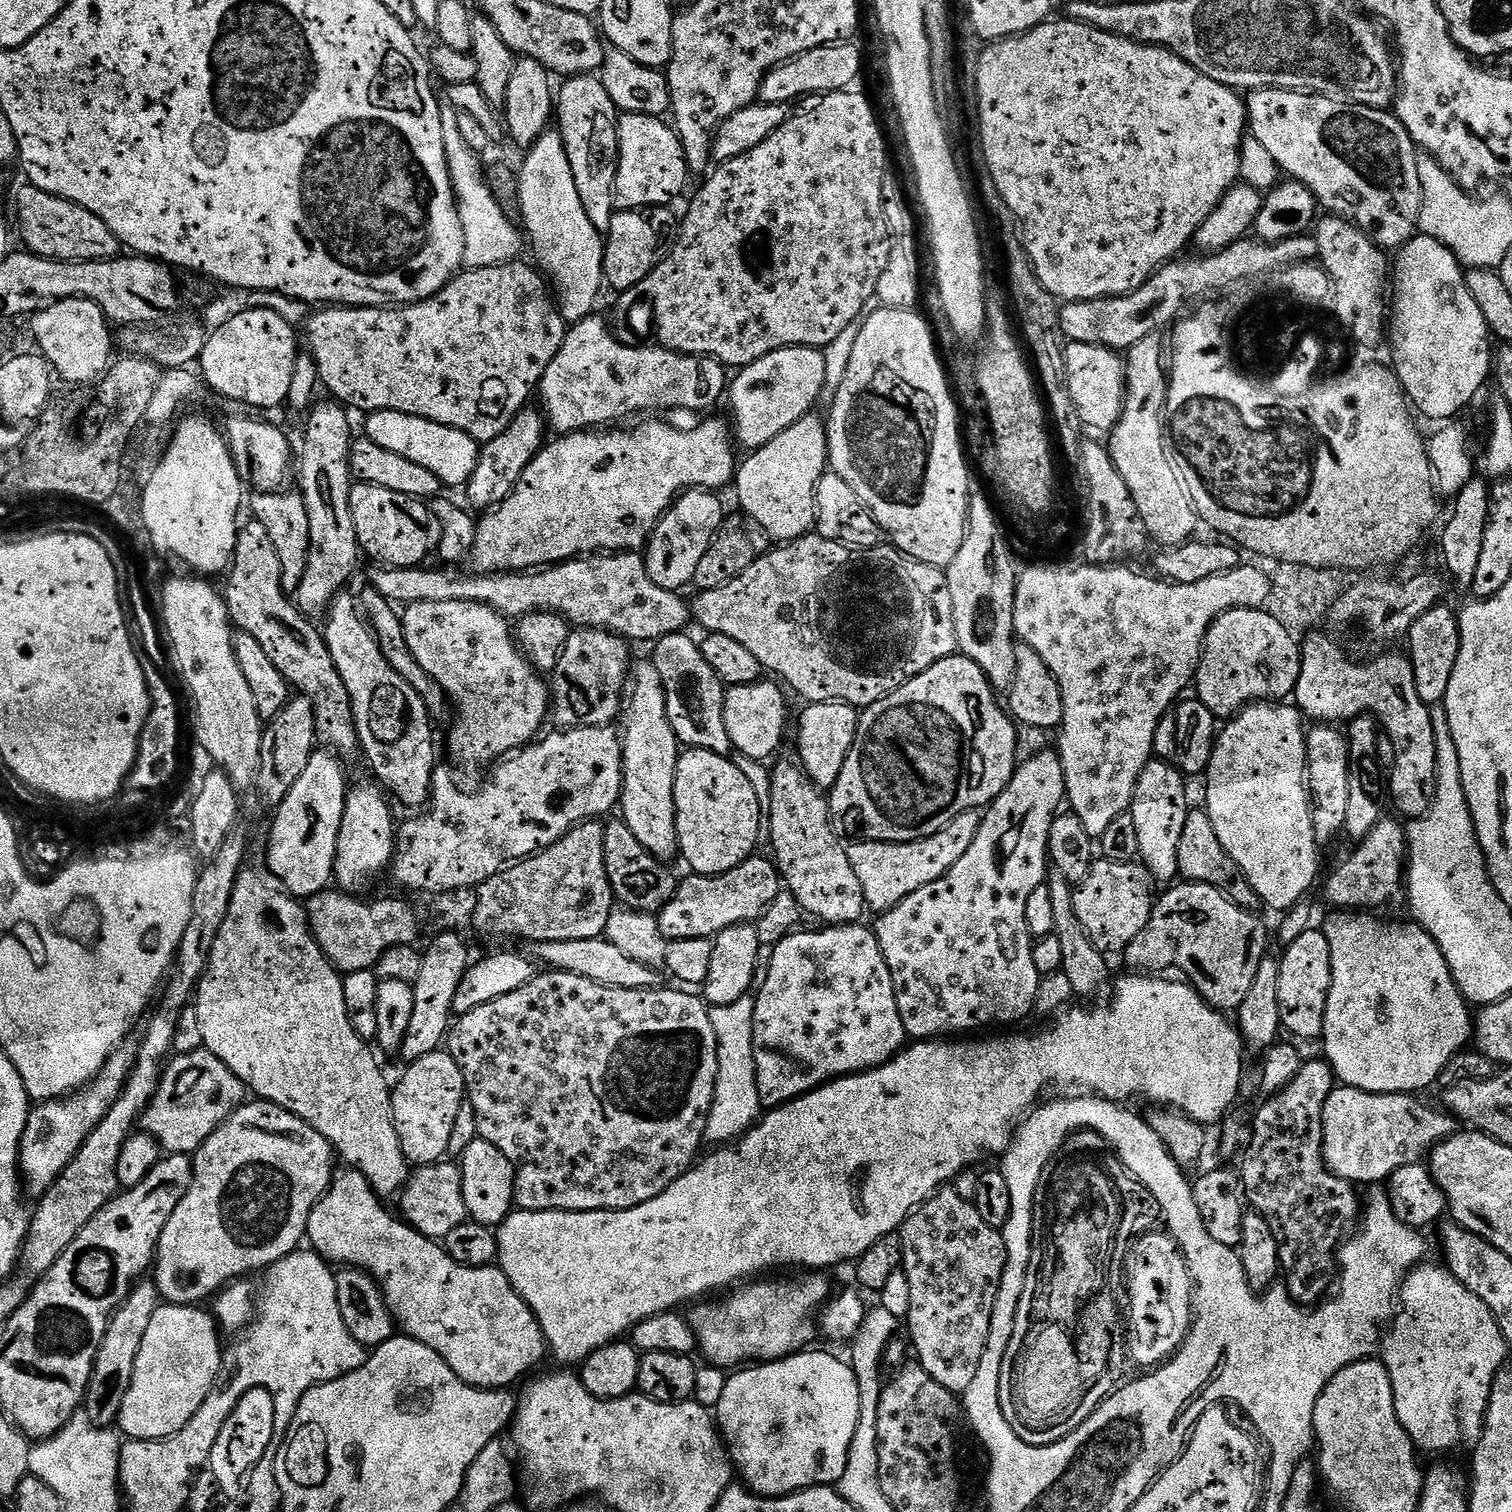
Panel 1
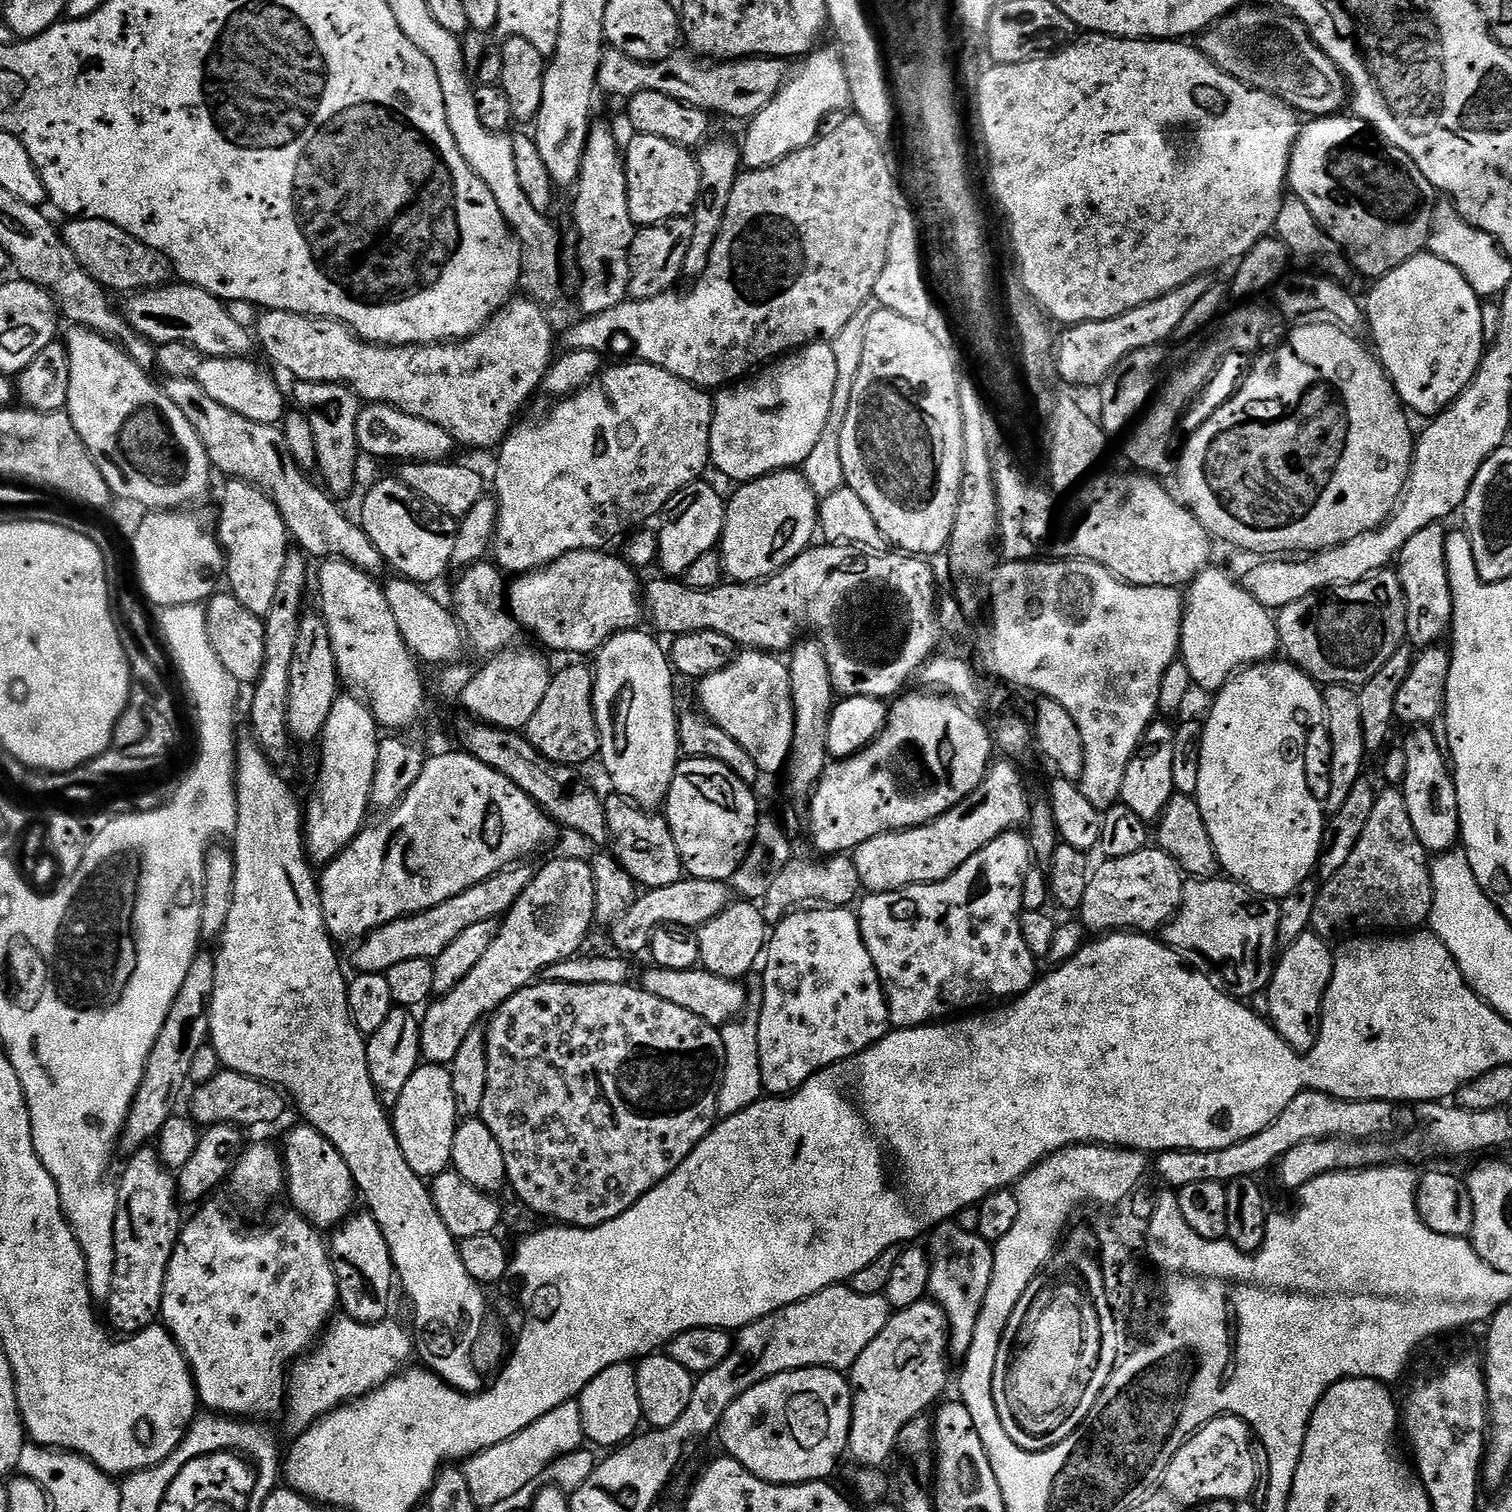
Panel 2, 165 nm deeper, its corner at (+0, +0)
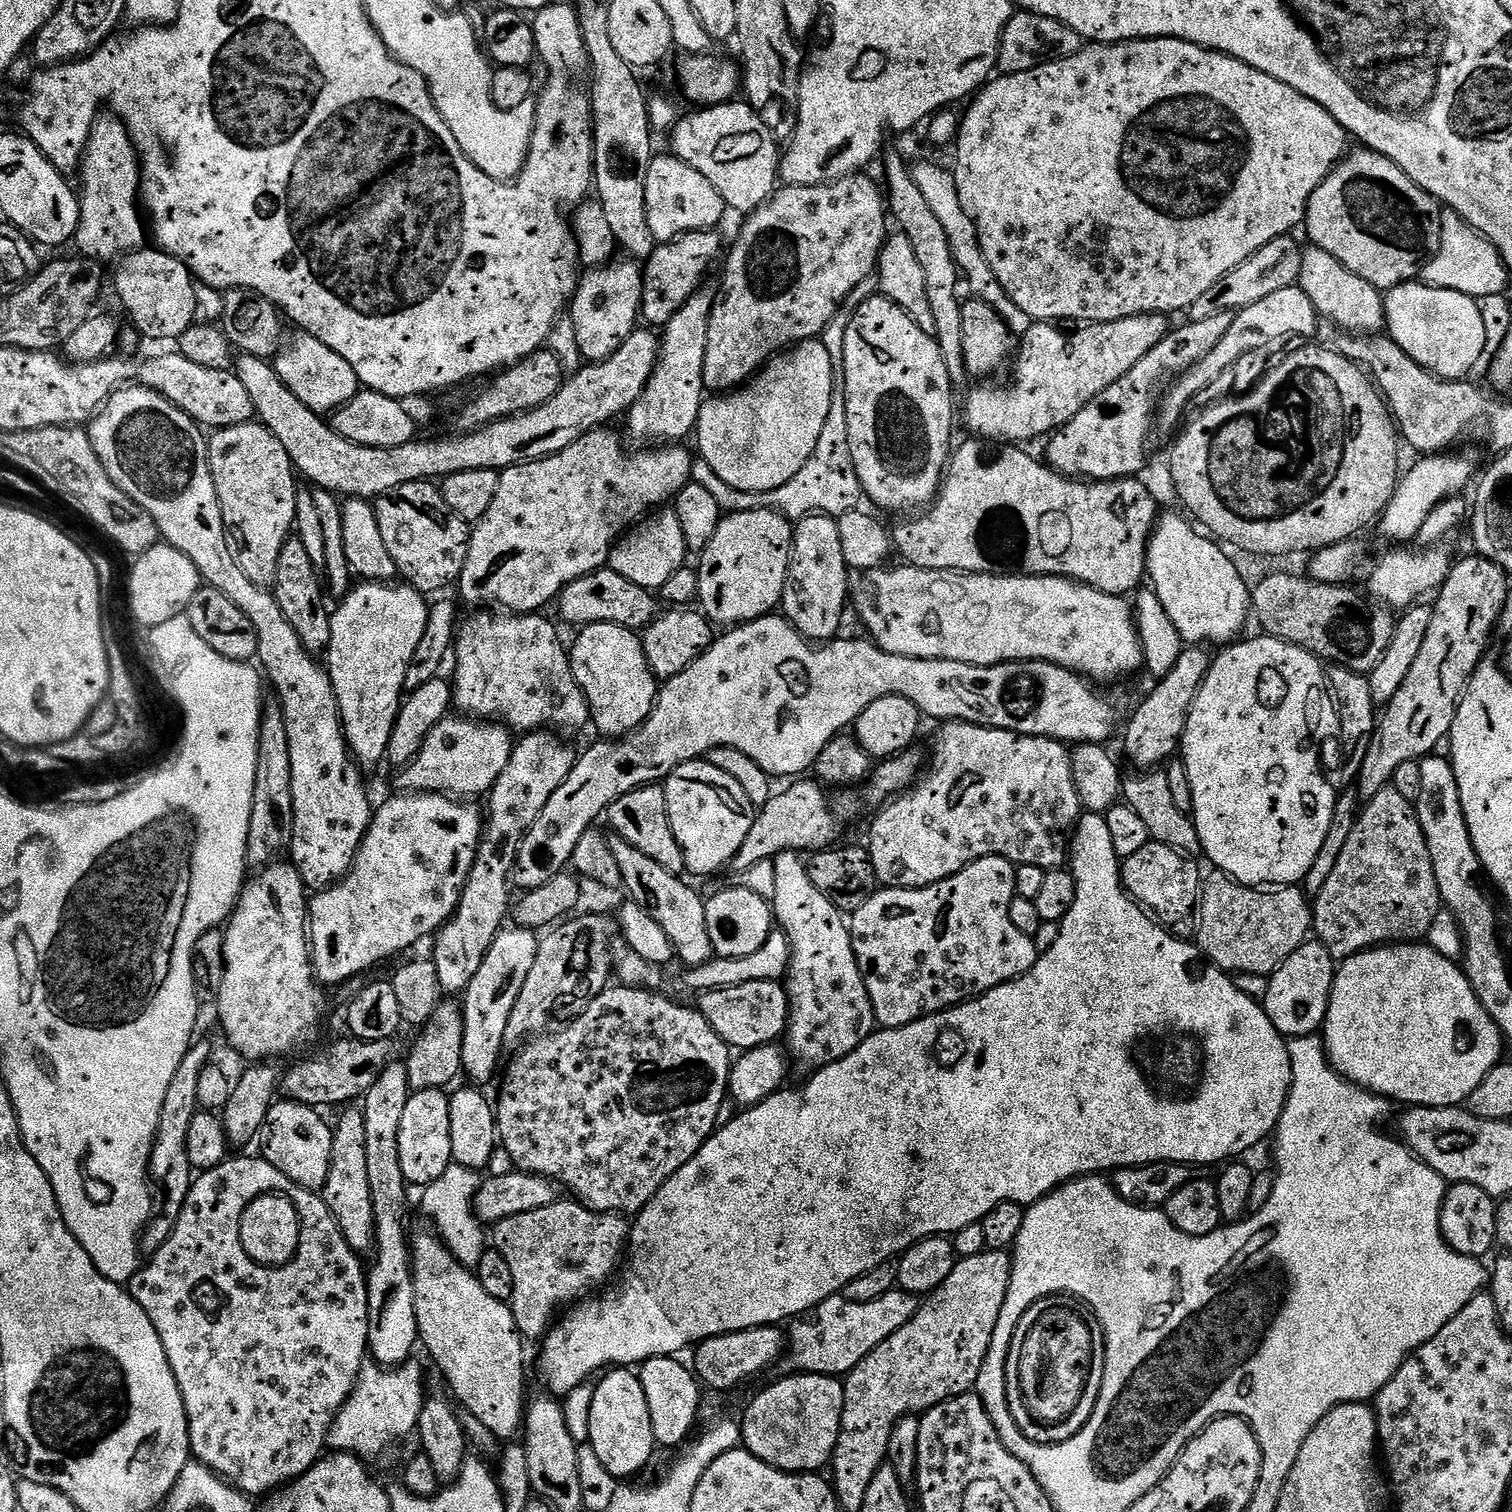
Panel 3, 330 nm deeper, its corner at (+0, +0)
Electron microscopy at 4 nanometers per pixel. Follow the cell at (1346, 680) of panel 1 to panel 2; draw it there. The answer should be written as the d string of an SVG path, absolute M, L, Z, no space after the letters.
M1428 726L1413 727L1409 731L1412 733L1402 741L1409 763L1402 791L1406 798L1406 810L1410 810L1410 822L1414 822L1414 834L1418 834L1418 842L1422 842L1430 854L1439 854L1457 847L1460 840L1460 819L1456 782L1445 749L1441 741L1440 744L1436 741L1432 730Z

